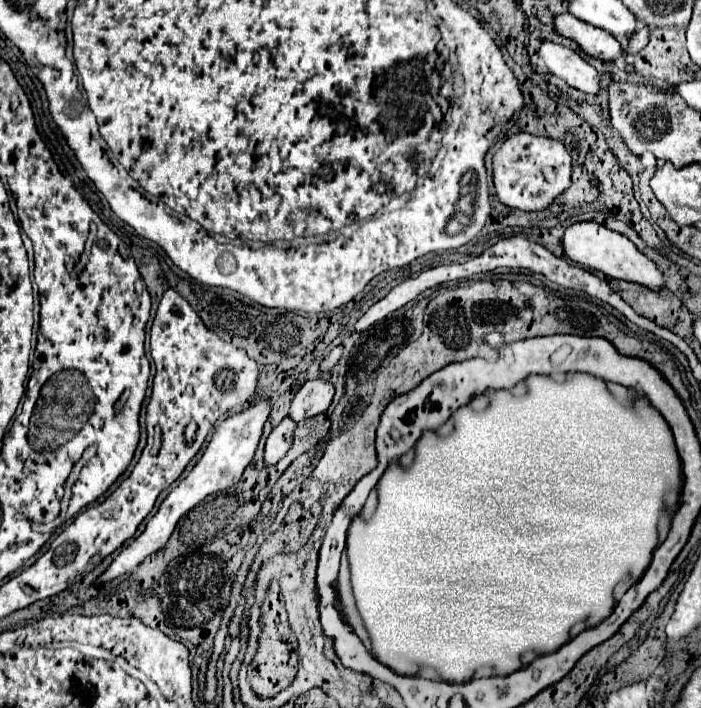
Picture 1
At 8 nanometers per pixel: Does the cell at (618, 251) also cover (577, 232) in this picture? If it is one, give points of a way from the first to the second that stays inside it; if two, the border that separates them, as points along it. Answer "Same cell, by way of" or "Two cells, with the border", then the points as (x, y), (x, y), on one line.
Same cell, by way of (598, 240)

